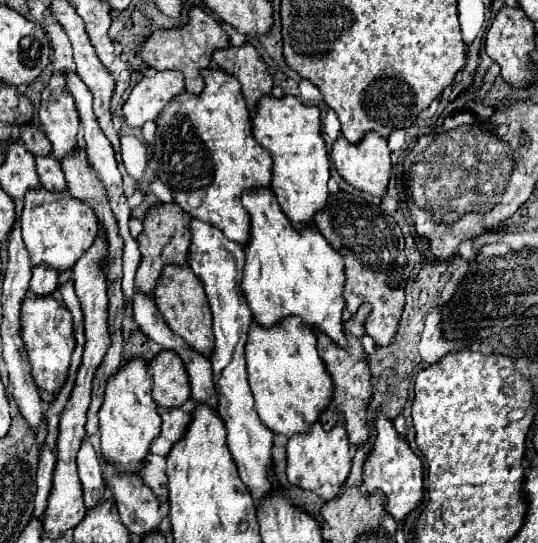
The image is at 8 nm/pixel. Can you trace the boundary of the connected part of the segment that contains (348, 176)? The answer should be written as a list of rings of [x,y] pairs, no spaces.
[[[367,134],[367,138],[359,146],[353,146],[345,138],[339,138],[333,144],[331,160],[337,172],[343,176],[343,180],[349,182],[353,188],[367,192],[371,196],[383,196],[387,192],[387,184],[391,178],[391,152],[385,138],[379,138],[377,134]]]

